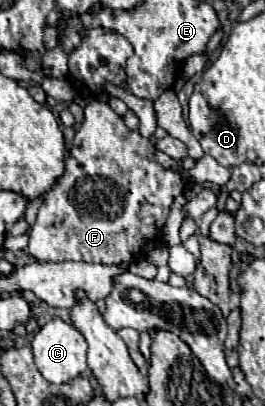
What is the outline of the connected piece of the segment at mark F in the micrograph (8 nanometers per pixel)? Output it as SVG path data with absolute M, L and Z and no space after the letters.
M94 99L84 113L86 119L76 131L66 171L44 197L24 251L36 261L130 265L160 247L162 227L174 195L184 191L184 181L156 163L150 139L128 129L108 103Z

